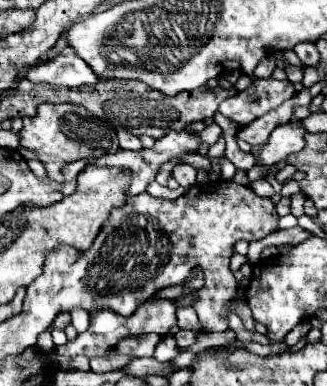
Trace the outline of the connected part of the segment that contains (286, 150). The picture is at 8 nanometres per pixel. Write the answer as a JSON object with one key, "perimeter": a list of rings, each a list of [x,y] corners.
{"perimeter":[[[288,122],[284,126],[278,126],[264,144],[258,162],[262,166],[272,166],[282,162],[288,154],[300,152],[304,148],[304,134],[306,130],[304,126],[300,126],[300,122]]]}

